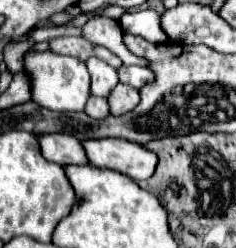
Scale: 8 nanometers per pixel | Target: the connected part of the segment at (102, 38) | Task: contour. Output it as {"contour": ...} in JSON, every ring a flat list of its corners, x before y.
{"contour":[[94,18,90,22,84,24,82,28,82,36,86,40,90,40,92,44,98,44,98,46,104,46,108,48,110,52,114,52,124,64,138,64,138,66,146,66,146,62,138,56,132,56,132,52,124,46,122,42,122,28,120,28,120,22,118,20,112,20,112,18]]}

